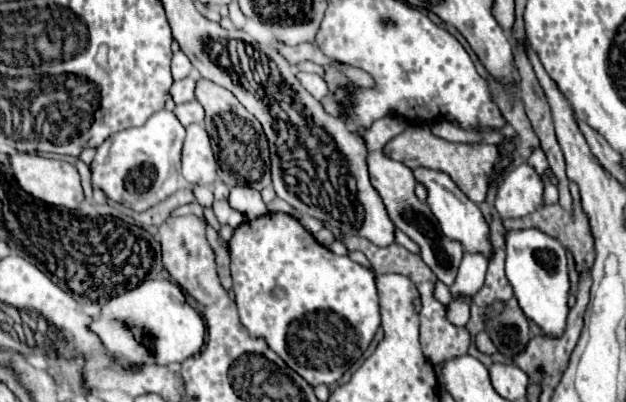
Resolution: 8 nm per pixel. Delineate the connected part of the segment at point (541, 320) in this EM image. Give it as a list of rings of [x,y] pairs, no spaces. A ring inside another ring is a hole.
[[[536,227],[506,231],[504,239],[506,239],[506,277],[514,287],[514,295],[518,299],[520,309],[546,335],[562,335],[568,315],[566,301],[570,295],[566,251],[554,237],[546,235]]]

